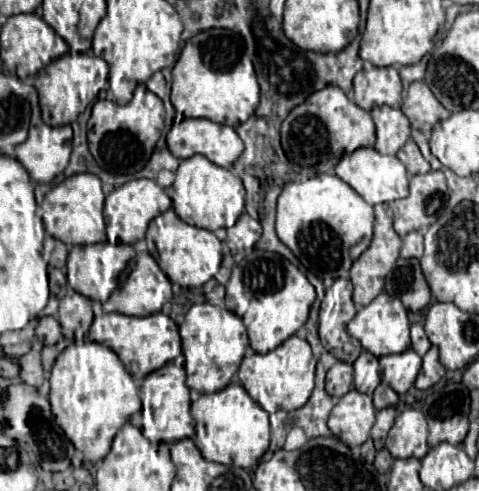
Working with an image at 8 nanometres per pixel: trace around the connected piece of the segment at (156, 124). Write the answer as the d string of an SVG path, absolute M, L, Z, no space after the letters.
M138 85L134 99L126 105L118 105L116 97L112 101L96 101L88 121L88 145L96 163L114 175L138 173L150 159L154 145L164 127L164 105L160 97Z

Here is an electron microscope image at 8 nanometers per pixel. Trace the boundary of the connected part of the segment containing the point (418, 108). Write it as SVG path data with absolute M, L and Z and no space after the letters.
M414 81L410 85L402 101L402 113L410 119L410 125L422 133L428 133L434 123L450 117L450 111L440 105L424 81Z

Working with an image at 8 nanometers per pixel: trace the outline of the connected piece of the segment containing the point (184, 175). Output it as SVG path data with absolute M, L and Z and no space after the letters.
M194 155L180 161L174 181L174 195L172 207L176 215L196 227L216 231L222 227L232 227L236 219L244 213L244 185L242 179L236 177L232 171L210 163L204 155Z

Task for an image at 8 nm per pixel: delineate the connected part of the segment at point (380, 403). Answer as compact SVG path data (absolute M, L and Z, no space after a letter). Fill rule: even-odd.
M380 383L378 387L376 387L376 391L374 391L374 407L380 411L380 409L384 409L384 407L390 407L390 405L396 405L398 403L398 393L392 389L392 387L388 387L388 385L384 385L384 383Z

